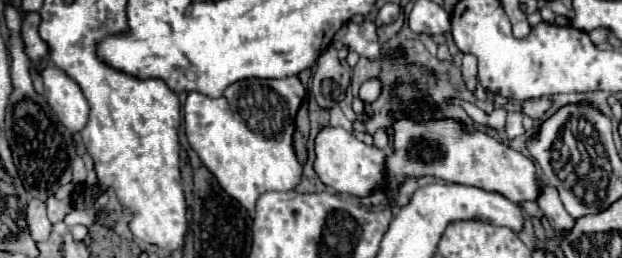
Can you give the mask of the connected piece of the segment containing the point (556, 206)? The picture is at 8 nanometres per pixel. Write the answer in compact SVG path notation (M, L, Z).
M544 184L544 192L540 194L538 206L542 208L546 220L550 222L550 226L554 228L554 232L556 232L558 236L564 236L568 230L574 228L574 220L572 220L572 218L568 216L568 212L564 210L556 188Z

